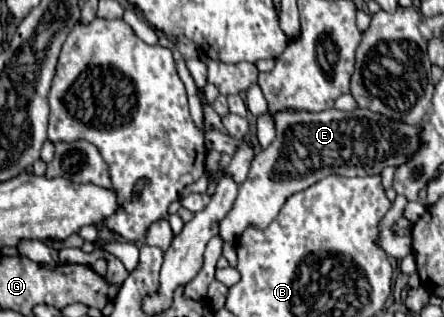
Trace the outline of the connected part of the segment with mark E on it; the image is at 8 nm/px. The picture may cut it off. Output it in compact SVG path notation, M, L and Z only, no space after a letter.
M257 83L247 91L247 109L253 115L269 115L275 123L277 135L267 149L255 155L247 181L241 183L231 213L221 221L219 237L229 243L235 243L237 237L241 237L245 229L249 229L249 225L263 231L269 221L277 217L279 209L293 193L299 193L329 175L361 177L369 173L381 173L387 165L397 167L401 165L401 161L409 161L409 153L417 149L419 127L389 121L379 113L369 113L369 109L353 109L349 113L337 109L325 109L321 113L271 113L267 99L263 97L261 87Z

